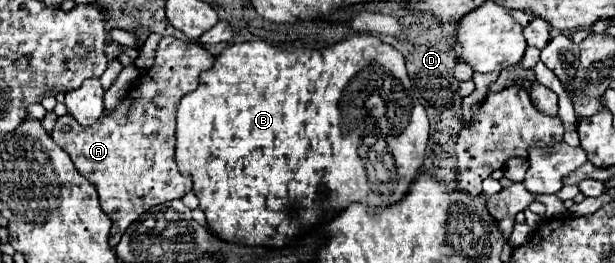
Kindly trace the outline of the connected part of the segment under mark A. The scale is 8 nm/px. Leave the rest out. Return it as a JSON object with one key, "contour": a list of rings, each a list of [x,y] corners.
{"contour":[[[162,38],[154,64],[112,112],[104,112],[92,126],[78,124],[70,114],[56,120],[52,140],[70,154],[74,166],[98,190],[100,206],[112,220],[110,246],[116,246],[126,228],[152,206],[182,198],[192,190],[192,180],[178,170],[174,158],[176,106],[186,92],[198,86],[202,70],[210,70],[214,56],[194,42]]]}

